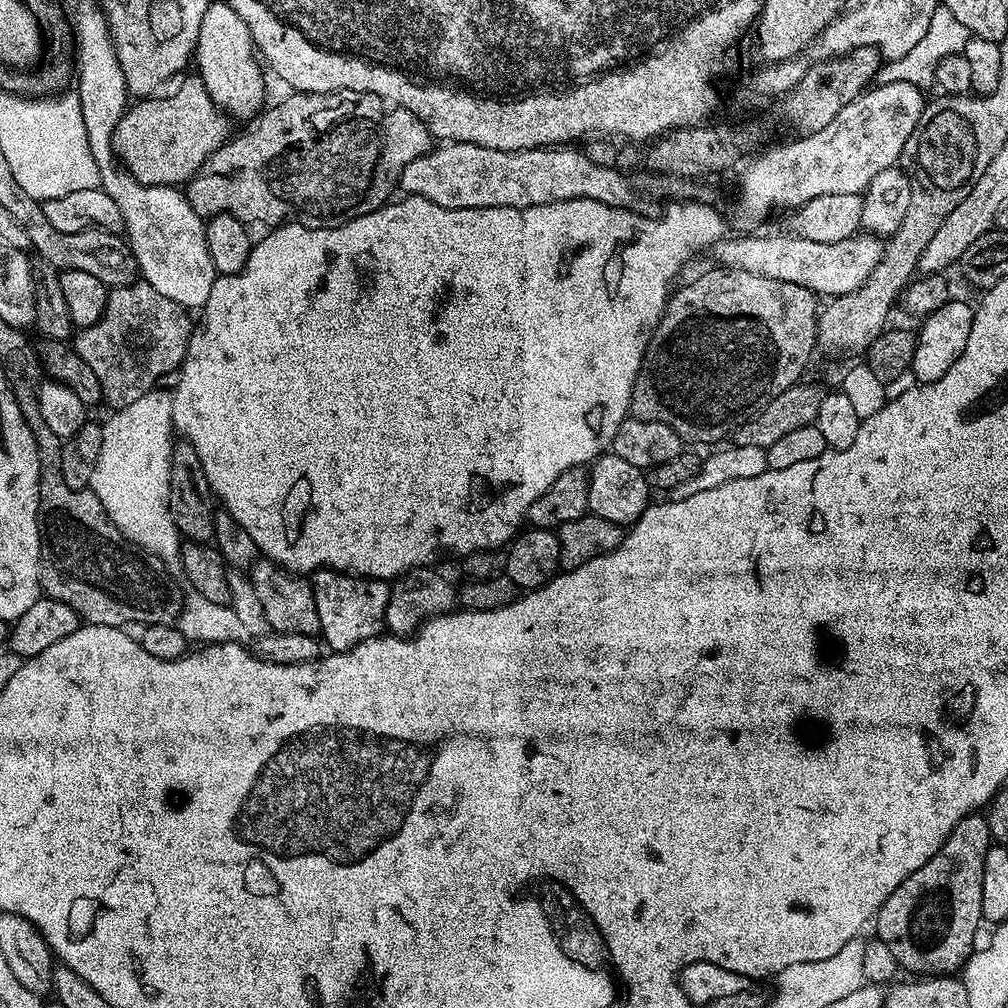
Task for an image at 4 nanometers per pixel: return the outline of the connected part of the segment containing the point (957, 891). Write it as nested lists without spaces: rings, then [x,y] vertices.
[[[973,814],[962,818],[954,830],[950,830],[950,838],[942,842],[938,854],[926,862],[926,866],[918,866],[890,898],[886,898],[883,906],[876,911],[874,917],[875,935],[894,954],[897,965],[908,972],[916,974],[952,974],[963,969],[969,956],[977,947],[976,931],[984,920],[982,914],[982,874],[984,859],[994,847],[987,818],[984,814]]]

